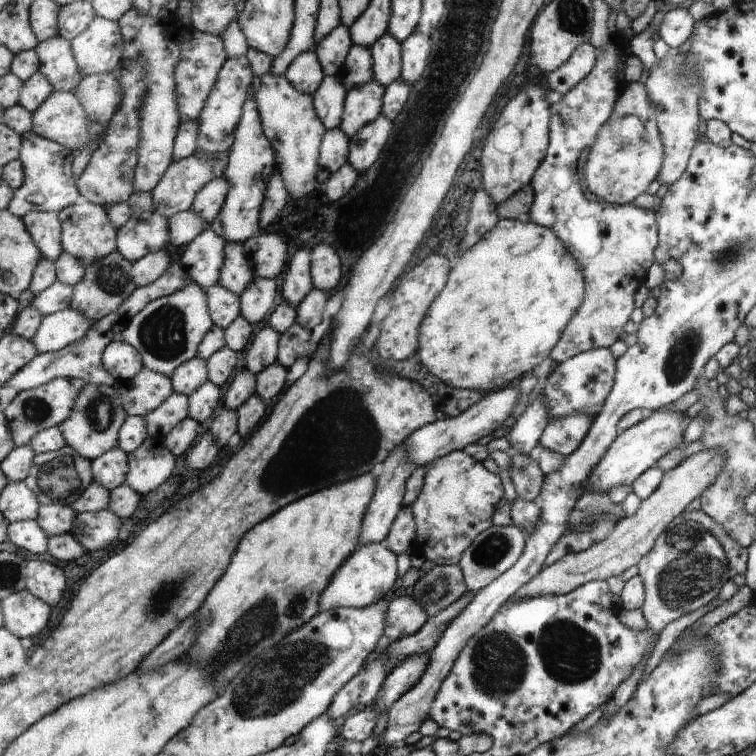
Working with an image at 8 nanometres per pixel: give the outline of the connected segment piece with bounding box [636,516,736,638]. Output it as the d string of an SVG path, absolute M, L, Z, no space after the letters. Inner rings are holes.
M678 516L657 538L651 552L646 553L638 561L636 568L638 568L640 578L645 585L645 602L639 609L643 612L647 626L655 632L657 638L666 625L673 620L689 612L694 612L702 606L708 606L712 600L719 596L725 582L730 581L736 574L735 570L728 565L720 542L697 522L685 519L683 516Z

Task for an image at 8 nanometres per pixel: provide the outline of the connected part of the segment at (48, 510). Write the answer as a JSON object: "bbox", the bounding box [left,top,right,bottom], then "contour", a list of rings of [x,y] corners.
{"bbox":[39,502,78,536],"contour":[[[61,502],[49,505],[41,505],[39,521],[43,529],[50,536],[72,533],[78,516],[77,510],[70,506],[64,506]]]}

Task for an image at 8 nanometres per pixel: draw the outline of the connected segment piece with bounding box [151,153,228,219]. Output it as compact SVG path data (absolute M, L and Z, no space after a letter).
M222 153L212 159L203 159L195 154L179 161L173 161L168 172L161 178L160 184L151 190L153 206L156 211L167 219L176 213L192 208L193 202L200 190L212 181L214 177L220 177L228 162L228 154Z

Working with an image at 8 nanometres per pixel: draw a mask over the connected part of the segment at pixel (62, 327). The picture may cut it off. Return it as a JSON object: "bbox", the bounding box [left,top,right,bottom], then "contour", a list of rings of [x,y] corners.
{"bbox":[33,306,94,355],"contour":[[[71,306],[65,311],[47,316],[33,343],[40,355],[55,353],[88,337],[94,323]]]}

